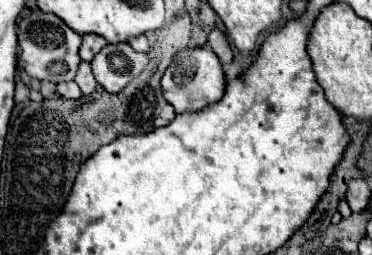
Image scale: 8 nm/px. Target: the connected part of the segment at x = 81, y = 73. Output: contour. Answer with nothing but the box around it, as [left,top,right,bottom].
[74,62,96,94]

